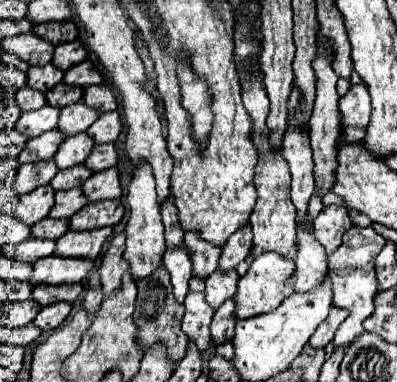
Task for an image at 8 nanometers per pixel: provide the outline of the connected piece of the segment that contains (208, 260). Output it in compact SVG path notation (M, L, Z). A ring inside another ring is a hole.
M185 232L185 242L183 242L191 254L193 254L193 276L203 276L207 278L211 272L217 270L217 262L221 256L219 246L209 246L209 242L201 242L197 234Z

